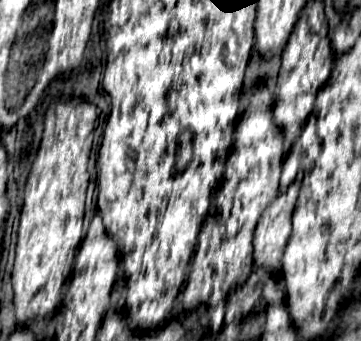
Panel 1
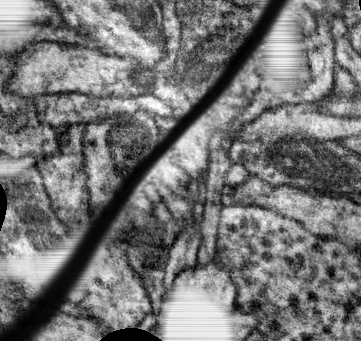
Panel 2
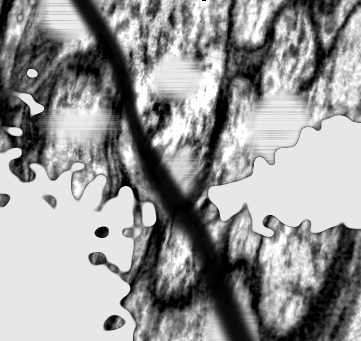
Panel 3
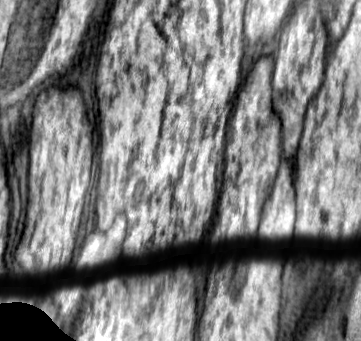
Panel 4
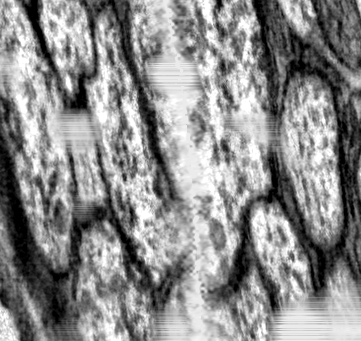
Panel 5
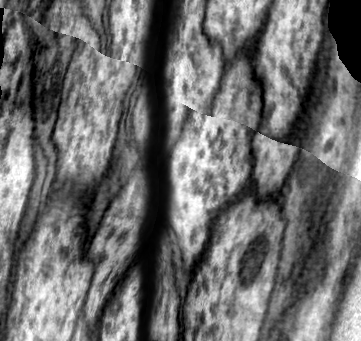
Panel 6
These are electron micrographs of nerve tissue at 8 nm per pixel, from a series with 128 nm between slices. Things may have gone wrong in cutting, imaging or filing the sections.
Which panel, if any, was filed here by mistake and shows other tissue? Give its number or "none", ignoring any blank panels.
2

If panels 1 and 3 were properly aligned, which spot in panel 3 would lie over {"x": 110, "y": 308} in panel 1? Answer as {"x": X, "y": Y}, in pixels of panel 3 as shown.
{"x": 137, "y": 295}

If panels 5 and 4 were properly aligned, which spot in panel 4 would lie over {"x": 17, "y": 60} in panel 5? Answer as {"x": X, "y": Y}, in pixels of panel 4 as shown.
{"x": 343, "y": 90}

